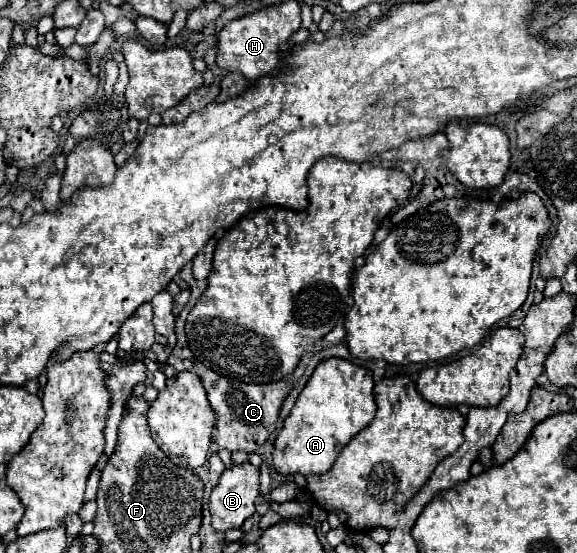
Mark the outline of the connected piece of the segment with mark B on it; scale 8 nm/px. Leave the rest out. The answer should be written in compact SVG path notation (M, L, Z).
M251 463L233 465L223 471L221 483L211 491L209 497L209 511L211 511L211 527L215 531L227 531L227 529L239 529L245 519L249 519L255 513L255 499L259 497L259 469Z

